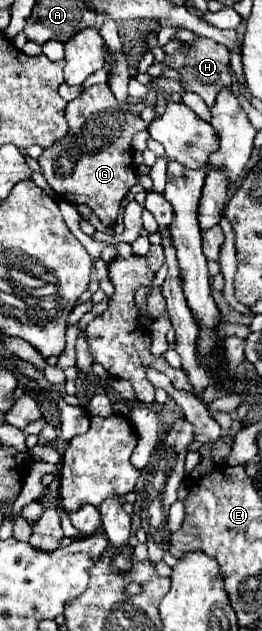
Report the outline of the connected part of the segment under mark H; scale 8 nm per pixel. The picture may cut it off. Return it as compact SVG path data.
M199 37L195 43L191 43L193 51L189 55L181 55L179 49L173 53L173 55L167 55L165 57L165 65L177 69L181 73L181 79L183 79L183 87L185 91L195 91L197 95L203 97L203 101L213 107L215 105L215 99L217 99L217 93L223 89L223 87L231 87L233 85L233 75L231 75L231 67L229 67L229 49L217 41L211 41L211 39L205 39L205 37Z

